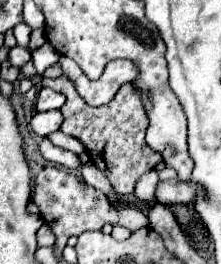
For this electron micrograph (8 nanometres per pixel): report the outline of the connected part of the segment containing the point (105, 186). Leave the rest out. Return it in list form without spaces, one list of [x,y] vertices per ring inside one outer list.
[[[87,164],[87,166],[81,166],[81,168],[83,168],[83,178],[85,178],[85,182],[87,182],[89,186],[101,190],[103,194],[109,194],[113,204],[121,204],[121,200],[117,198],[115,190],[109,186],[109,180],[105,178],[105,174],[103,174],[95,164]]]

